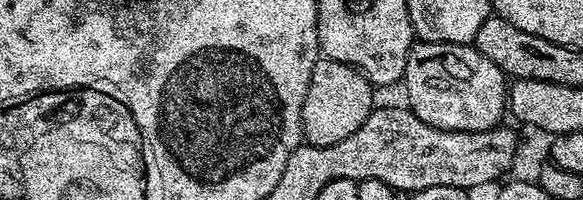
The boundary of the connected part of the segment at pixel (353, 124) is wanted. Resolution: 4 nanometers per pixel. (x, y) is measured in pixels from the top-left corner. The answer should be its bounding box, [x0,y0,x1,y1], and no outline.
[302,57,374,146]

